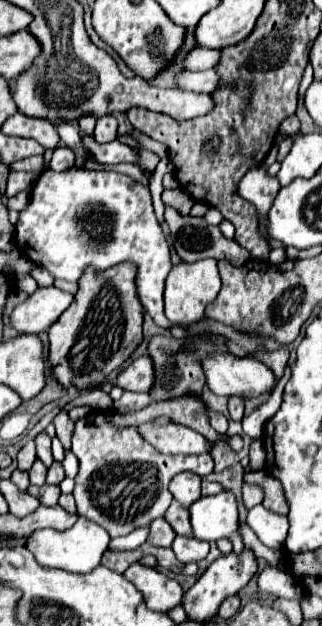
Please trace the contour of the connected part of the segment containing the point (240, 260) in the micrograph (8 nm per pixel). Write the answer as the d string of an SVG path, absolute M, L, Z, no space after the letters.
M167 206L165 210L165 220L171 228L171 240L173 240L173 246L177 250L177 254L185 260L185 262L197 262L201 258L215 258L215 260L227 260L231 264L245 264L249 260L249 252L239 246L235 240L229 240L221 234L221 230L217 226L211 226L207 224L203 218L197 218L197 216L183 216L177 208L173 206Z

